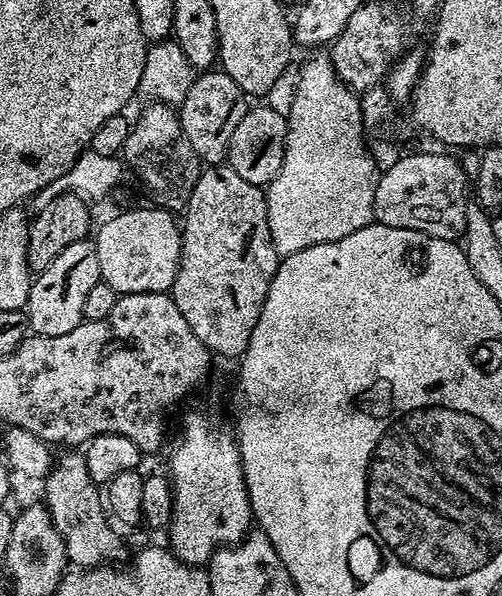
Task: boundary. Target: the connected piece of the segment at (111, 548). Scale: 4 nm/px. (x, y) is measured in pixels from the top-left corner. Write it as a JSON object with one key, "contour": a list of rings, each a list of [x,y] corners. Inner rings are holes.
{"contour":[[[62,452],[66,454],[57,455],[56,461],[53,463],[52,469],[44,479],[46,485],[46,499],[44,505],[46,511],[50,514],[54,527],[60,532],[60,536],[66,545],[66,557],[71,563],[75,562],[78,568],[93,568],[103,564],[117,563],[117,558],[122,558],[126,554],[126,550],[122,547],[122,538],[116,531],[110,527],[112,523],[111,515],[108,513],[107,507],[104,505],[104,494],[100,489],[99,483],[92,480],[92,476],[88,474],[86,467],[86,456],[82,452]]]}

